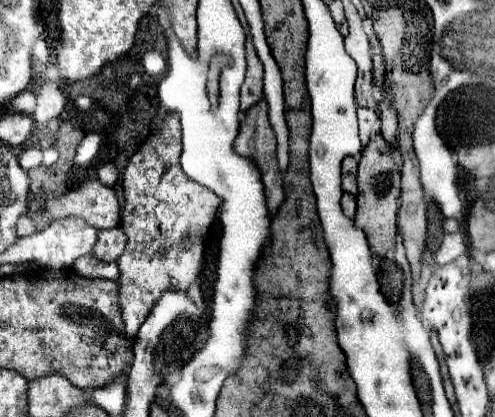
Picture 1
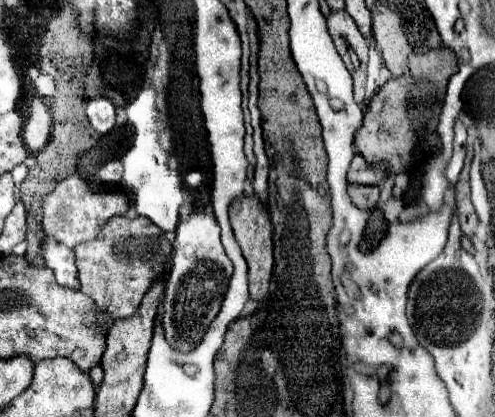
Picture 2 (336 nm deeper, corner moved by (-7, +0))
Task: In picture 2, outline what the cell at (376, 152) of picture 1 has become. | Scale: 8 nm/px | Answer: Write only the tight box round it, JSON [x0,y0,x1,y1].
[355,47,457,175]

